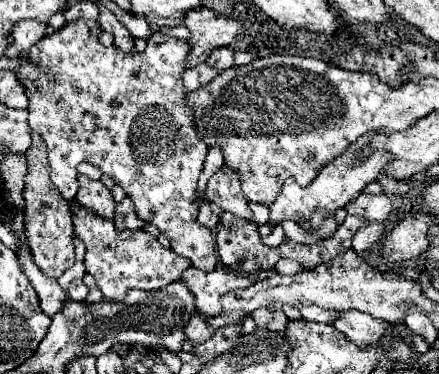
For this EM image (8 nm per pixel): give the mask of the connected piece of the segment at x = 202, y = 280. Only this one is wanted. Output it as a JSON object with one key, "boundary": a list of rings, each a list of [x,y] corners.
{"boundary":[[[188,268],[182,274],[182,280],[196,296],[196,308],[206,316],[216,316],[220,312],[220,300],[228,292],[236,288],[246,288],[248,284],[256,282],[250,276],[236,276],[228,270],[214,270],[214,272],[202,272],[198,268]]]}

